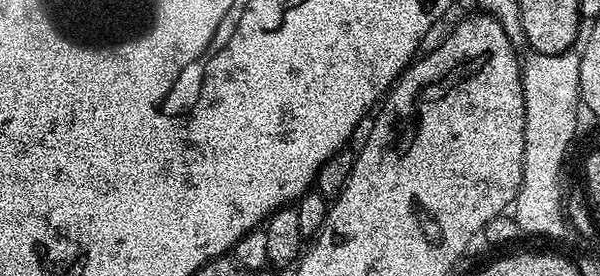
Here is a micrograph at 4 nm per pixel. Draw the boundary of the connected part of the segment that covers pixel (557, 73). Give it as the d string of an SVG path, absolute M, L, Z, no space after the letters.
M571 49L558 55L542 55L531 50L530 56L521 60L522 92L526 124L524 125L524 169L521 187L512 205L512 217L523 234L547 235L558 239L568 227L564 214L564 190L558 178L562 175L562 162L566 150L574 139L580 112L580 61L581 54Z

